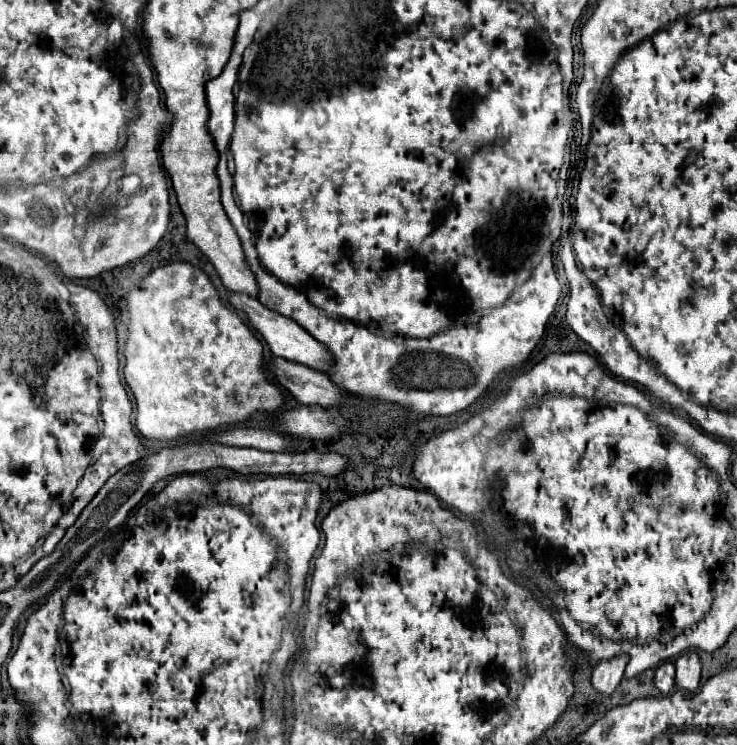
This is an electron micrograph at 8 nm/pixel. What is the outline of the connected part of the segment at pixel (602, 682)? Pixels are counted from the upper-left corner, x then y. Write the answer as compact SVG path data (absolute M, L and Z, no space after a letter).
M619 655L611 661L601 661L599 665L595 665L591 675L593 689L601 695L611 695L623 679L625 665L627 665L627 655Z

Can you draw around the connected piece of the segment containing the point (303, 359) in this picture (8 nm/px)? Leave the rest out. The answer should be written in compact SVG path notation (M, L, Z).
M227 291L229 293L229 303L235 307L235 309L243 309L249 323L263 335L263 339L267 341L269 349L273 355L277 357L283 357L287 361L295 361L295 363L301 363L301 365L309 365L317 371L327 371L331 367L331 355L329 351L319 343L315 341L303 327L299 327L293 319L289 317L283 317L281 313L275 313L271 309L267 309L265 305L259 303L259 299L251 297L251 295L239 295L239 293L233 293L233 291Z

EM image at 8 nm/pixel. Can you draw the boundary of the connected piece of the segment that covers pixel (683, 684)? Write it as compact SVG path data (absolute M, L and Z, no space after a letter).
M685 651L677 661L675 661L675 683L677 689L693 693L699 687L699 677L701 677L701 661L695 651Z

